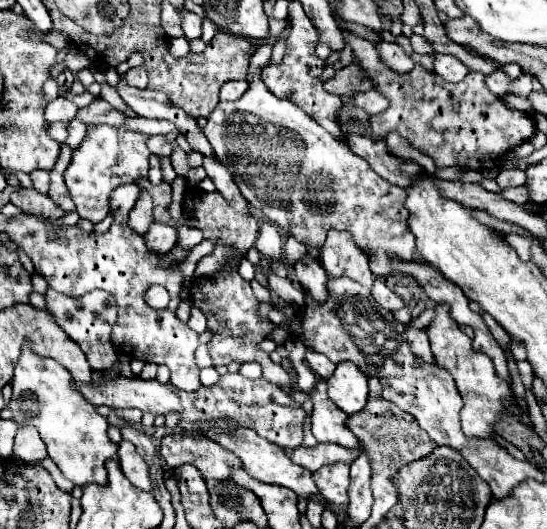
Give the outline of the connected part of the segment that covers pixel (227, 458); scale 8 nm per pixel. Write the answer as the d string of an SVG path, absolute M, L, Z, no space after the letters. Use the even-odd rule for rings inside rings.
M191 434L165 436L161 440L161 458L167 466L177 468L179 464L193 464L205 478L205 482L215 480L219 484L233 482L231 470L241 468L241 460L233 452L221 448L217 442Z

